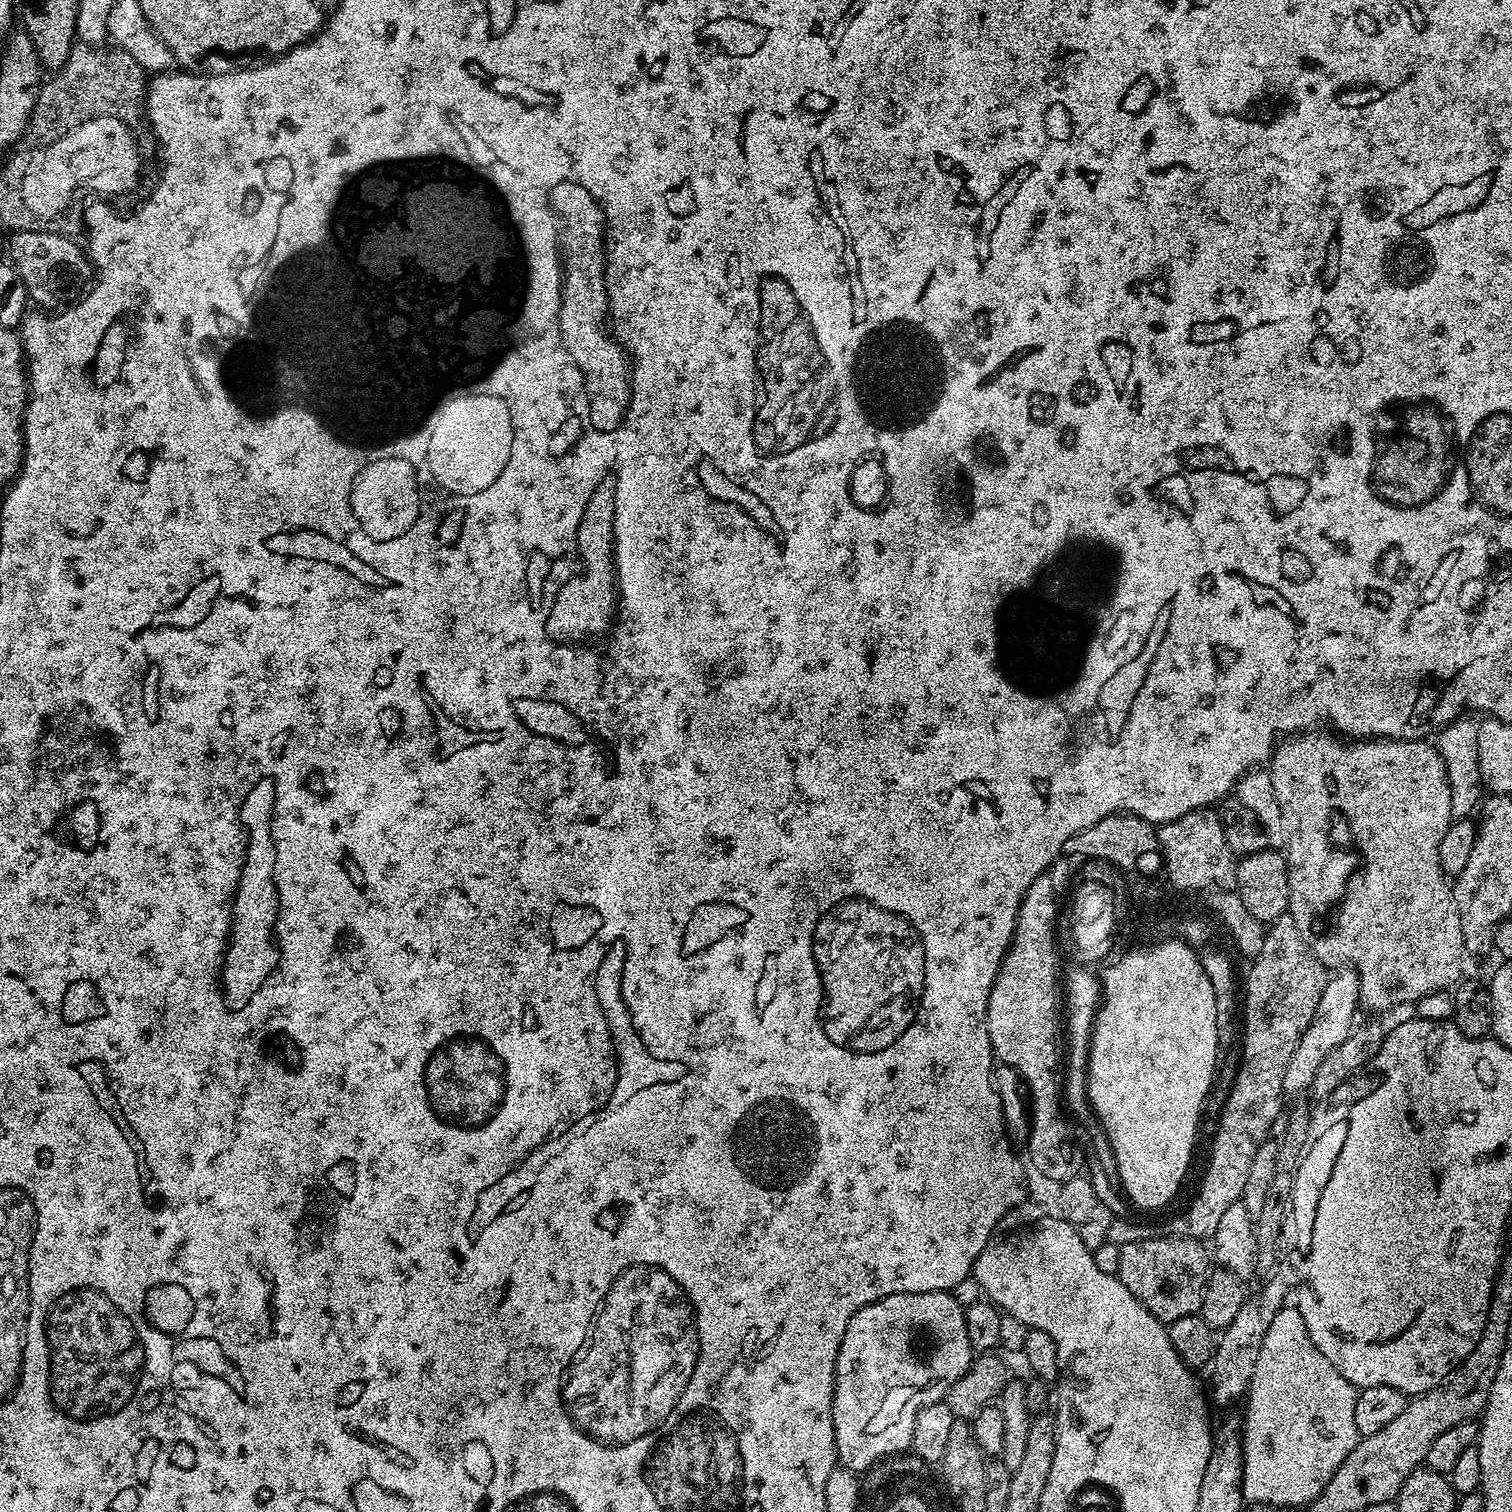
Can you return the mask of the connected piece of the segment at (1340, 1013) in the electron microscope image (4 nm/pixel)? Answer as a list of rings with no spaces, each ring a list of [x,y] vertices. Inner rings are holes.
[[[1344,966],[1339,970],[1333,971],[1326,982],[1326,990],[1322,990],[1322,996],[1318,998],[1318,1010],[1314,1010],[1314,1018],[1310,1022],[1310,1026],[1306,1026],[1298,1046],[1294,1046],[1294,1055],[1291,1056],[1290,1062],[1286,1066],[1286,1078],[1284,1079],[1285,1093],[1300,1092],[1296,1094],[1304,1094],[1311,1089],[1314,1078],[1318,1074],[1318,1066],[1322,1066],[1322,1061],[1326,1058],[1326,1054],[1330,1054],[1330,1050],[1334,1050],[1334,1046],[1346,1042],[1348,1035],[1353,1032],[1354,1025],[1357,1023],[1357,1021],[1355,1022],[1356,1007],[1360,1003],[1362,1003],[1360,975],[1356,973],[1355,968]]]

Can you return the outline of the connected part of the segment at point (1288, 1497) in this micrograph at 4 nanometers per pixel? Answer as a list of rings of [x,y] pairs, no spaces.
[[[1299,1307],[1280,1308],[1278,1314],[1274,1314],[1274,1322],[1270,1322],[1270,1330],[1266,1330],[1266,1338],[1262,1338],[1262,1354],[1258,1354],[1258,1366],[1254,1366],[1254,1378],[1246,1393],[1248,1413],[1243,1413],[1242,1416],[1245,1501],[1251,1502],[1253,1505],[1276,1505],[1280,1510],[1284,1510],[1285,1507],[1299,1509],[1318,1498],[1321,1490],[1326,1486],[1326,1482],[1330,1482],[1334,1470],[1338,1470],[1338,1466],[1342,1466],[1342,1462],[1350,1454],[1350,1450],[1354,1450],[1354,1446],[1362,1438],[1358,1426],[1354,1426],[1354,1402],[1357,1391],[1350,1381],[1342,1378],[1342,1374],[1338,1374],[1338,1370],[1334,1370],[1334,1366],[1330,1366],[1330,1358],[1326,1358],[1326,1354],[1322,1354],[1318,1350],[1318,1346],[1314,1346],[1314,1342],[1310,1342],[1310,1334],[1306,1330],[1306,1322],[1302,1322]]]

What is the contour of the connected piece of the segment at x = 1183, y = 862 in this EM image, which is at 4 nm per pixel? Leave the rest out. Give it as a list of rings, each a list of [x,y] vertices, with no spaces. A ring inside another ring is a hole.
[[[1211,807],[1195,808],[1182,818],[1161,825],[1158,830],[1160,855],[1166,866],[1166,880],[1175,886],[1202,886],[1212,880],[1223,880],[1226,885],[1235,879],[1236,855],[1226,838],[1219,811]]]

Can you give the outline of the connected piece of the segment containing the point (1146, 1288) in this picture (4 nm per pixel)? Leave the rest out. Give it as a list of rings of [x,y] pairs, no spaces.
[[[1155,1236],[1142,1242],[1121,1244],[1120,1252],[1116,1275],[1120,1277],[1126,1290],[1130,1290],[1130,1294],[1134,1294],[1134,1298],[1138,1298],[1138,1302],[1142,1302],[1142,1306],[1146,1306],[1146,1310],[1150,1310],[1150,1314],[1154,1314],[1154,1318],[1161,1324],[1167,1326],[1178,1318],[1199,1313],[1210,1271],[1210,1252],[1201,1241],[1192,1240],[1188,1236]]]

